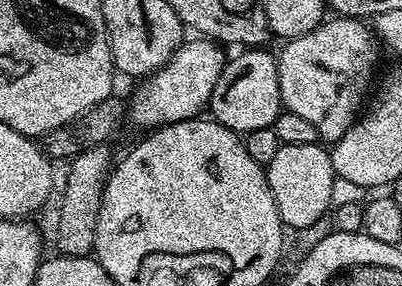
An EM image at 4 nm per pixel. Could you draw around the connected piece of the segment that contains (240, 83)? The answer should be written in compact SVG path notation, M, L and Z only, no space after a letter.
M253 46L248 50L241 50L237 57L226 63L224 70L219 74L219 82L215 82L215 90L209 99L208 111L212 119L218 120L232 132L244 134L251 130L271 128L277 115L283 110L281 91L279 90L279 70L277 69L277 56L274 53L264 52L261 46Z

